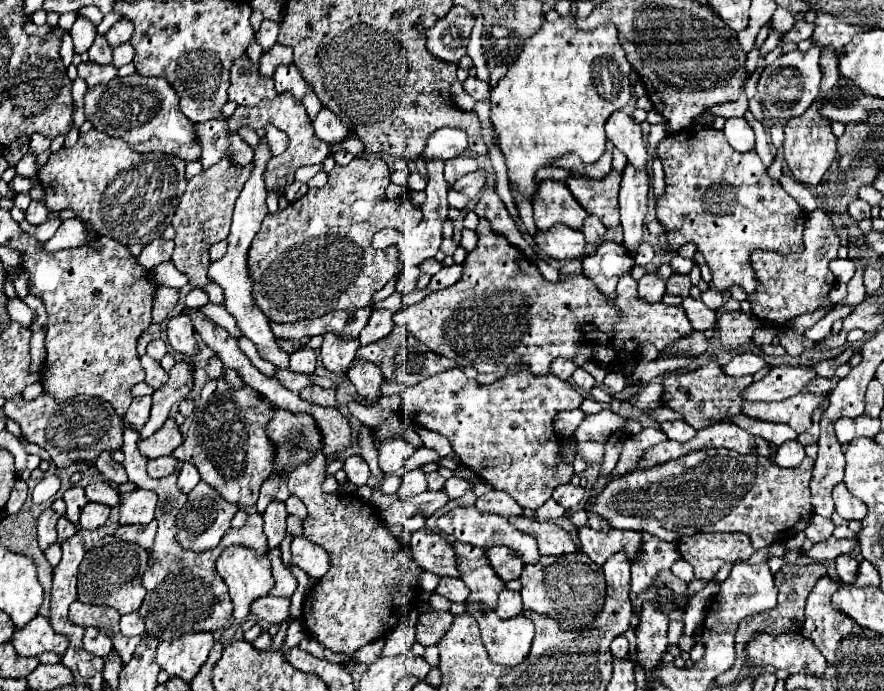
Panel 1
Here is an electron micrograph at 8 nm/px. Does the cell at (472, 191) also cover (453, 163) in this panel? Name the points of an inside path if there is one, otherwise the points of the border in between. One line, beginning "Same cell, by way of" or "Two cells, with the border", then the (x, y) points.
Two cells, with the border (449, 185), (452, 185), (456, 180), (458, 180), (459, 177), (465, 176), (466, 174), (469, 174), (470, 172), (475, 172), (479, 169)

